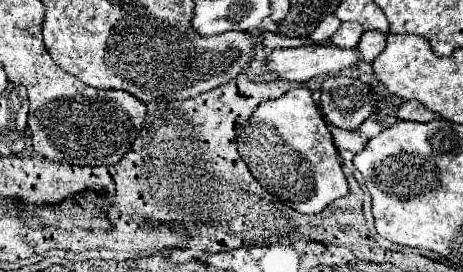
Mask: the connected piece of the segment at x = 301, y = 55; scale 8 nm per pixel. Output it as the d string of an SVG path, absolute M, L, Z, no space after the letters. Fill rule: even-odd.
M306 45L296 49L274 49L266 61L266 69L278 73L280 79L304 83L318 75L330 75L354 69L362 61L360 51L340 49L336 45Z

